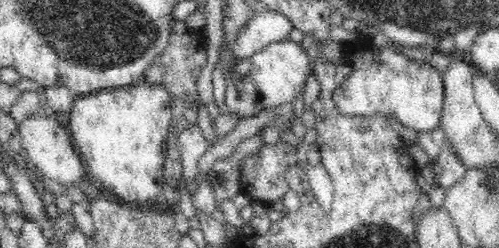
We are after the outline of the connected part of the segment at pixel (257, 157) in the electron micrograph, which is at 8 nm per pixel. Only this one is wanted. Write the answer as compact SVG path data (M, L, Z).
M282 142L263 144L257 152L251 152L241 160L241 192L262 202L282 200L290 190L286 172L298 165L297 158L295 145Z

